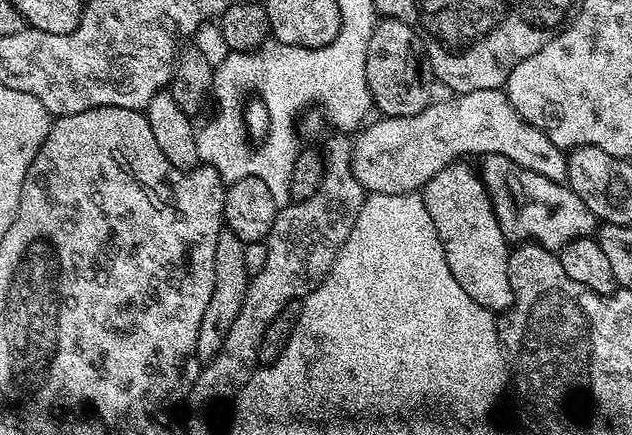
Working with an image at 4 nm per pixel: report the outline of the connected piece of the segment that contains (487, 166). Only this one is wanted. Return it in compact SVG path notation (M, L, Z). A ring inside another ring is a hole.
M503 156L485 157L481 164L482 182L507 241L533 242L551 250L561 250L576 238L595 235L600 222L565 183L557 184L540 174L532 174L532 170L524 170Z

